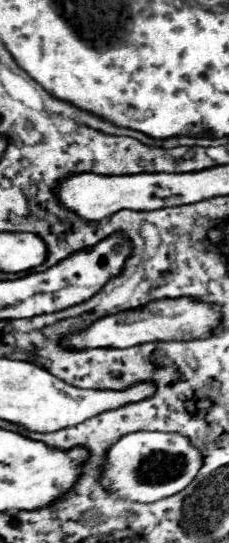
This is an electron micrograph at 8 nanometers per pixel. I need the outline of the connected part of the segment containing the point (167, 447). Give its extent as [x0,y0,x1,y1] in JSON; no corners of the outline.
[103,431,203,503]

